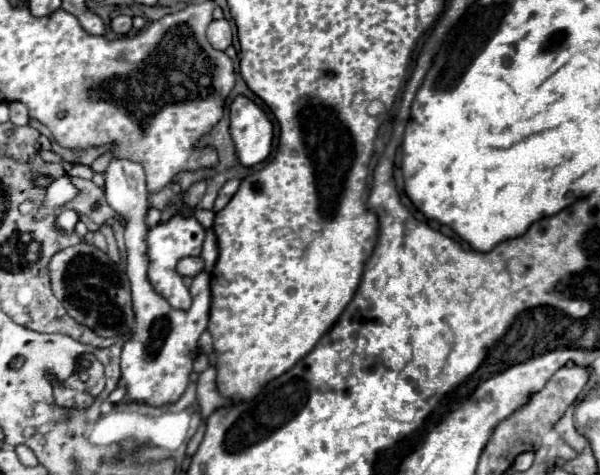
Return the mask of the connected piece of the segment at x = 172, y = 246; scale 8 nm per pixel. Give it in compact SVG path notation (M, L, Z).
M175 214L171 220L161 222L153 228L149 228L145 244L147 244L147 258L149 258L149 268L147 268L147 278L153 286L153 290L157 294L161 294L169 306L179 308L179 310L187 310L191 306L191 296L189 290L183 282L183 278L177 274L175 266L181 258L187 256L199 256L201 252L201 244L205 240L205 228L197 222L197 218L193 216L183 216L183 214Z

